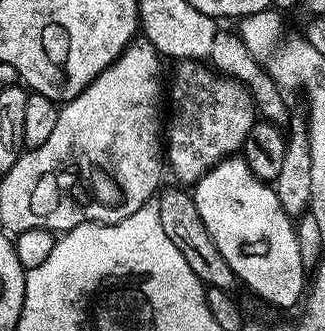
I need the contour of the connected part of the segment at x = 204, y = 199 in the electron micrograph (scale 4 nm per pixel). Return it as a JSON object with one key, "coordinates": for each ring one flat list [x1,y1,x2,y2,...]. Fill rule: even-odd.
{"coordinates":[[234,156,224,158,219,165,205,173,192,187,191,193,203,224,207,224,211,240,215,240,215,248,223,252,223,260,227,260,232,268,234,279,250,286,263,301,273,306,293,306,297,301,298,305,307,290,307,268,303,264,303,256,299,256,296,225,285,213,274,187,259,180,255,172,247,168,244,157]]}

